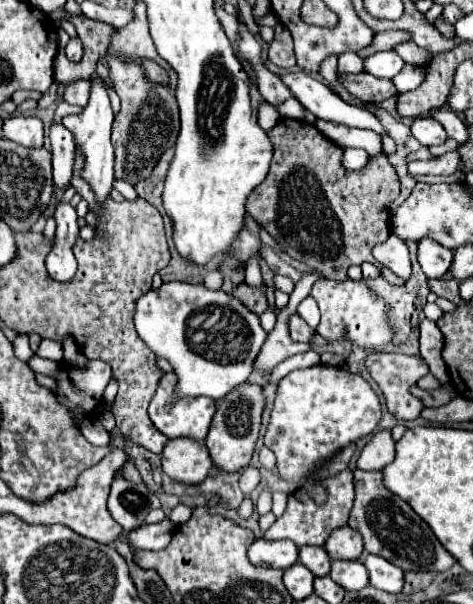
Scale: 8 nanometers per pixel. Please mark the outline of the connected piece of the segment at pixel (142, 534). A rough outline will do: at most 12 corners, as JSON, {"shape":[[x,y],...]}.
{"shape":[[170,520],[144,524],[122,540],[134,550],[162,550],[174,528]]}

